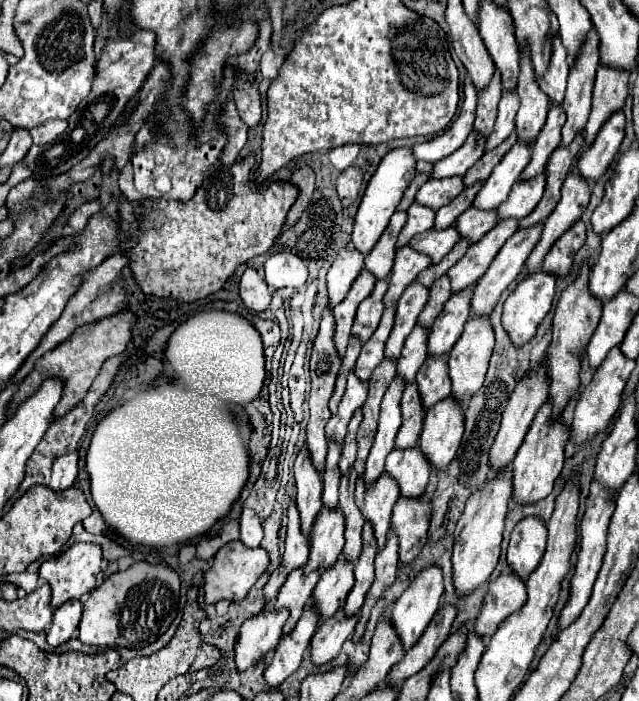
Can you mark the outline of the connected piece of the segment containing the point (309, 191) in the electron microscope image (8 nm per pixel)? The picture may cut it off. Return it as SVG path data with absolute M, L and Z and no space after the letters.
M309 166L299 168L299 170L293 172L289 182L299 188L299 198L295 200L295 204L291 206L291 210L287 214L287 226L293 226L301 218L305 206L309 204L309 200L313 196L313 190L315 190L315 172Z

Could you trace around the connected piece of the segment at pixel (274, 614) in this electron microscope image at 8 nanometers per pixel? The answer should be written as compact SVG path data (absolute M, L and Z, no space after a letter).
M263 610L243 622L235 642L237 670L247 670L279 644L287 618L287 610Z

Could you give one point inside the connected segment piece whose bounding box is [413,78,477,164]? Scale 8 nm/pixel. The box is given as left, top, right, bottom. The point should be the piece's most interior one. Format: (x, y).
(444, 144)

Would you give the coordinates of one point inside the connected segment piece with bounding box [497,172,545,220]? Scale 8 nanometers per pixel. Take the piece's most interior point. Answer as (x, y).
(525, 195)

